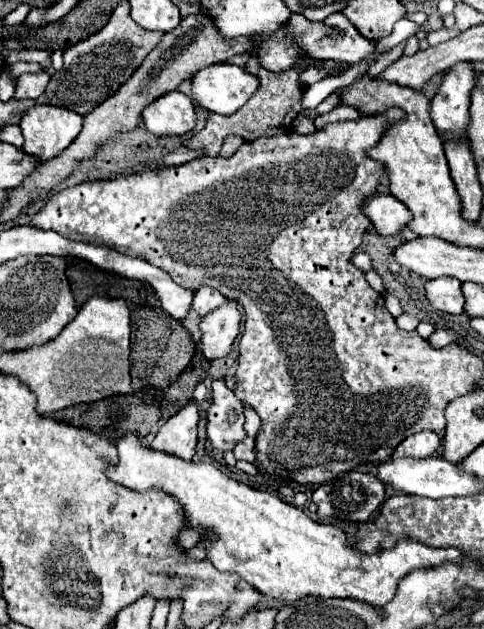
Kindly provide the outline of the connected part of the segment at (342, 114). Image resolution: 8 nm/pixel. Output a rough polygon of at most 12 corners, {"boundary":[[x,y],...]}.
{"boundary":[[337,106],[315,118],[315,128],[325,124],[359,120],[361,112],[353,106]]}

